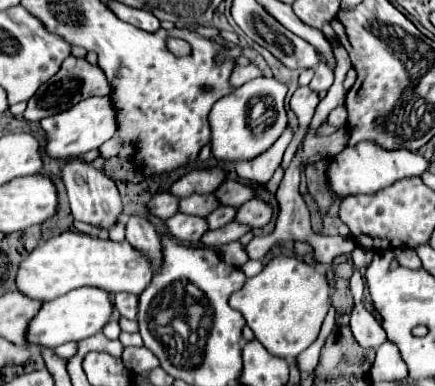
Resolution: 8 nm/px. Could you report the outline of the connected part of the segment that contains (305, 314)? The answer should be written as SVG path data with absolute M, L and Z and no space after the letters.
M281 254L271 258L257 276L249 278L245 286L229 298L229 304L245 316L245 322L253 330L255 338L273 356L289 360L315 342L329 308L327 298L329 286L323 272L295 256Z

